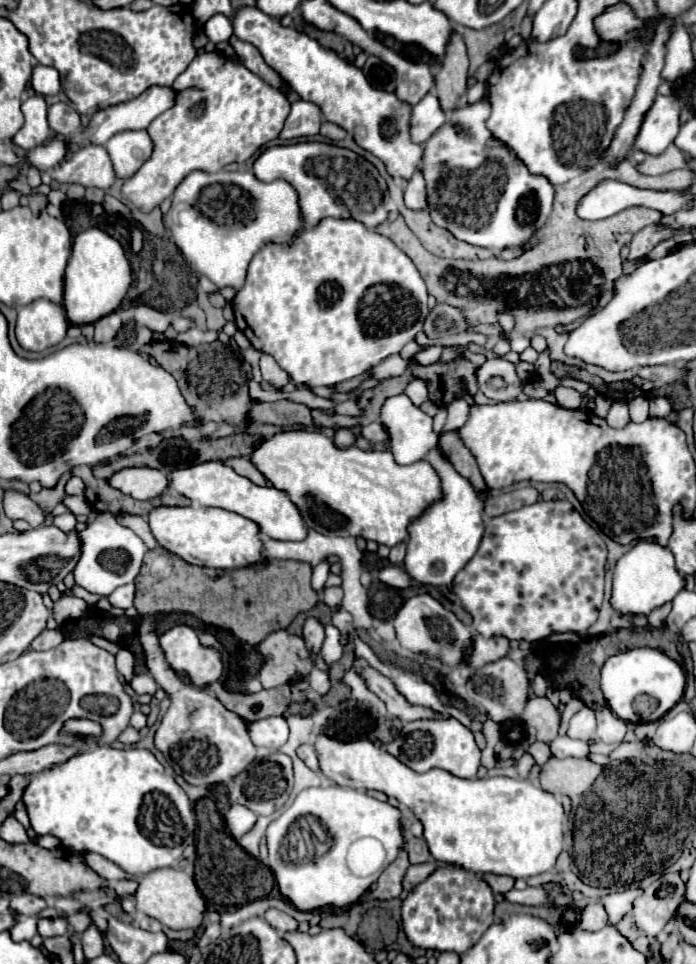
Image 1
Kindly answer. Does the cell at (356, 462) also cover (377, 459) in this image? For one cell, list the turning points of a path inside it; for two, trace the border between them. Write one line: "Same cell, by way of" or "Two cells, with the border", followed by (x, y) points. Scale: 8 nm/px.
Same cell, by way of (366, 458)

